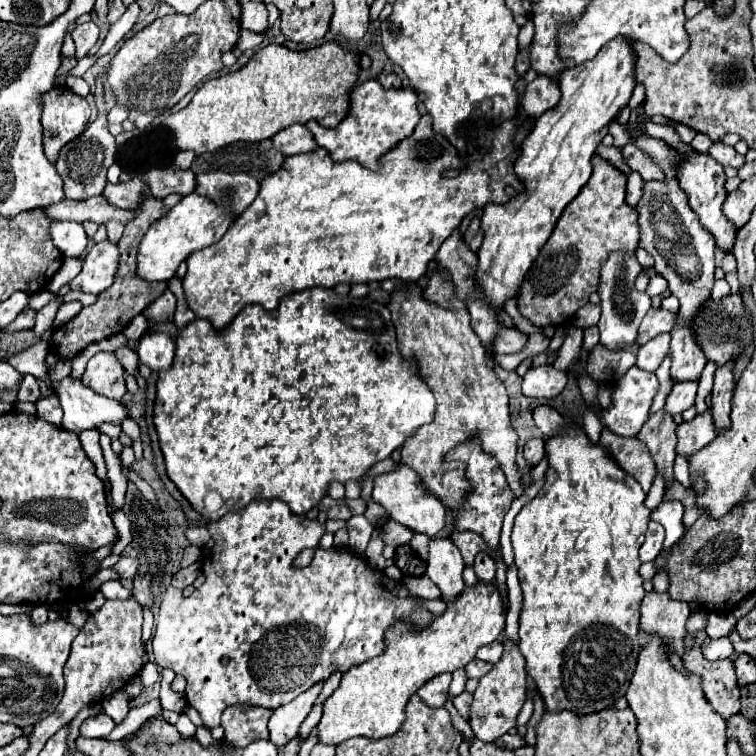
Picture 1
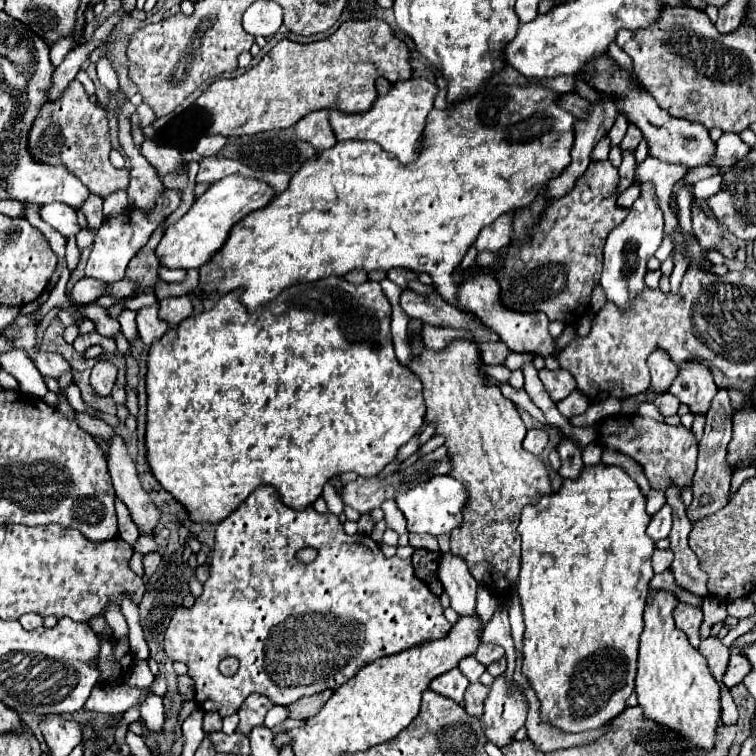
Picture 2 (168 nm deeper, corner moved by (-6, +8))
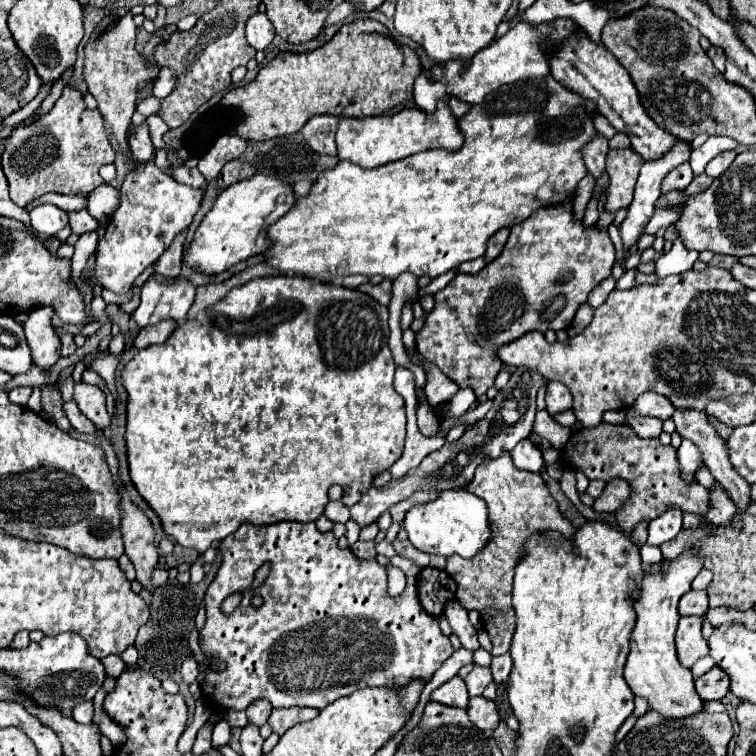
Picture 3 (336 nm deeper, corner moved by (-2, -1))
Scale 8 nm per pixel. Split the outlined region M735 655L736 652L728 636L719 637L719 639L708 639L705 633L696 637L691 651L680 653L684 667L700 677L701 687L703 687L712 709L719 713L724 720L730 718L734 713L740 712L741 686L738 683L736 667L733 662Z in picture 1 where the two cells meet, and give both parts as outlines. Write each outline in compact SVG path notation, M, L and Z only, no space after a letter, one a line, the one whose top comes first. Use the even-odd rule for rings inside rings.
M705 633L698 635L693 649L687 653L680 653L680 656L686 670L700 677L701 687L712 709L725 720L740 712L741 686L738 683L733 658L707 660L704 657L702 644L707 639Z
M728 636L705 640L702 644L702 652L707 660L724 660L734 658L736 655Z

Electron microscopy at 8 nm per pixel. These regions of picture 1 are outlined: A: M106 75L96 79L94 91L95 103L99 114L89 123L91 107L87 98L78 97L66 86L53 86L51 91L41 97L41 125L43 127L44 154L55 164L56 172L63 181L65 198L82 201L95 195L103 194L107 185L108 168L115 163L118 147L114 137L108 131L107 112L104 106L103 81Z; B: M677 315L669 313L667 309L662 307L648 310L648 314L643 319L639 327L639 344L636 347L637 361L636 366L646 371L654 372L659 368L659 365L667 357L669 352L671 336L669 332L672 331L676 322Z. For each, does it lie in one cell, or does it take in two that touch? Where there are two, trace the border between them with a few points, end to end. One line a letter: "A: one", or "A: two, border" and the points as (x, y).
A: two, border (89, 123), (59, 149), (54, 161), (55, 163)
B: two, border (668, 332), (660, 332), (638, 346)

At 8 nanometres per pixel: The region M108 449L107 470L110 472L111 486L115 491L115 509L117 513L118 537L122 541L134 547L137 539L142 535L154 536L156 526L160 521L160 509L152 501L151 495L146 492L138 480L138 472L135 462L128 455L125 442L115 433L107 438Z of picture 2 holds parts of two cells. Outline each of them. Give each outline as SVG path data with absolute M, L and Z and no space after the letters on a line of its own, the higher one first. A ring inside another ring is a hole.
M115 433L107 438L108 449L107 470L110 472L111 486L115 498L120 499L128 508L130 518L142 536L154 536L160 521L160 509L152 501L138 480L135 462L128 455L125 442Z
M115 498L115 509L119 539L134 547L137 539L141 536L140 531L138 531L138 527L132 522L128 508L118 498Z

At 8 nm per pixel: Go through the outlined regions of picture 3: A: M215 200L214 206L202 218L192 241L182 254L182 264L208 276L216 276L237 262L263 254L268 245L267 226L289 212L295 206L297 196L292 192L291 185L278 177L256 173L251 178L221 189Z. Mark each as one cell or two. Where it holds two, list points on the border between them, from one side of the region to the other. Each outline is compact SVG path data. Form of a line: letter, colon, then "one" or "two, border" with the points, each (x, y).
A: one

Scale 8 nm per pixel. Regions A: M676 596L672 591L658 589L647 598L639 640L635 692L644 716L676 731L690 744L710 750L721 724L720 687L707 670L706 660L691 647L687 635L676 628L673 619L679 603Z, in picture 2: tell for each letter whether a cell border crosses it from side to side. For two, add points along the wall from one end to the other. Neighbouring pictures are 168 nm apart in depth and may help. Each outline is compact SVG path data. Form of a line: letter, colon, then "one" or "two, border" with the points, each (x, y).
A: one

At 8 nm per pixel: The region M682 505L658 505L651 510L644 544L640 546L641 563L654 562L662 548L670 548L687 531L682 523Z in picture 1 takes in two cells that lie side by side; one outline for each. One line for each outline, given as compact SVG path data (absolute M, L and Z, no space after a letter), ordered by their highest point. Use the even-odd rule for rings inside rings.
M658 505L656 509L651 510L651 521L660 523L665 530L663 548L672 547L687 531L682 523L682 515L684 515L682 505Z
M649 521L647 525L644 544L640 546L639 559L641 563L654 562L662 551L665 540L663 525L655 521Z

